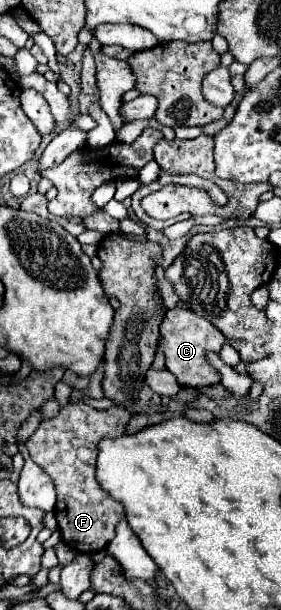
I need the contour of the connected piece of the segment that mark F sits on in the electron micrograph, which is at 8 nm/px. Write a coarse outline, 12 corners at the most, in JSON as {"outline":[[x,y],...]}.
{"outline":[[67,404],[27,440],[57,486],[63,540],[95,554],[123,504],[95,478],[97,444],[131,414]]}

